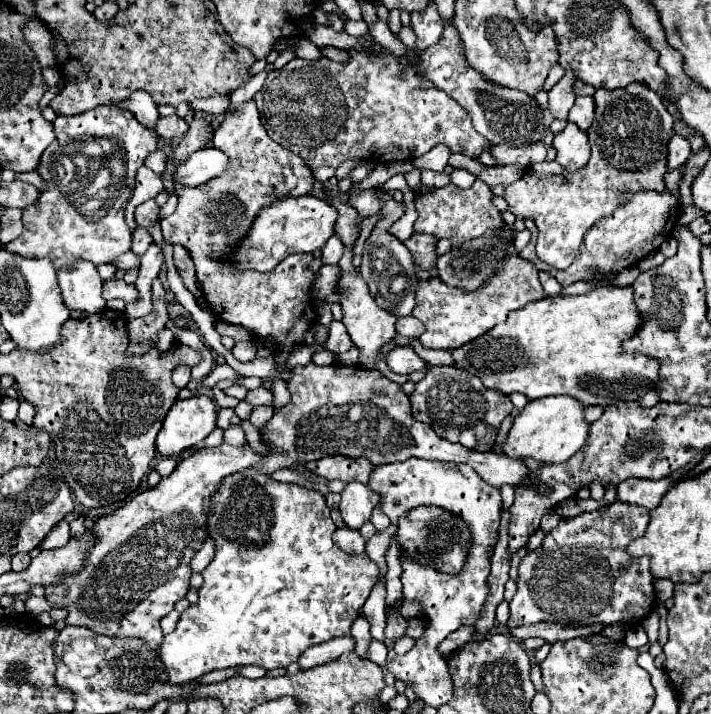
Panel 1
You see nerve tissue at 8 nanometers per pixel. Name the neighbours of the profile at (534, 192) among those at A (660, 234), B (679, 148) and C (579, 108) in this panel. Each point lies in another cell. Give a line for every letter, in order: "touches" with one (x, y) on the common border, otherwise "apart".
A: touches (586, 231)
B: touches (667, 152)
C: touches (593, 116)

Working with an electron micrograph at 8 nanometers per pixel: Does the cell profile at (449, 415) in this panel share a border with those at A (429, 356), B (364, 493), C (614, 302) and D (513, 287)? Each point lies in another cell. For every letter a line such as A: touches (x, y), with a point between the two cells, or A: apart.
A: touches (441, 365)
B: apart
C: touches (481, 380)
D: apart

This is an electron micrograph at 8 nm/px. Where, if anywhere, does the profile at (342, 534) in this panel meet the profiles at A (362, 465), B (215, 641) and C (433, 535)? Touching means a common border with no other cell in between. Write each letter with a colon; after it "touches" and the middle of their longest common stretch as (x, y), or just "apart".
A: apart
B: touches (341, 548)
C: apart

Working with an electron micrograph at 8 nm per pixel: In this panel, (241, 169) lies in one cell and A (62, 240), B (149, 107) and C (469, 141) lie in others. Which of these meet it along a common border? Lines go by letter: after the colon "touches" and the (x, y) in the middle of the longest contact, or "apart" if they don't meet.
A: apart
B: apart
C: touches (279, 144)

